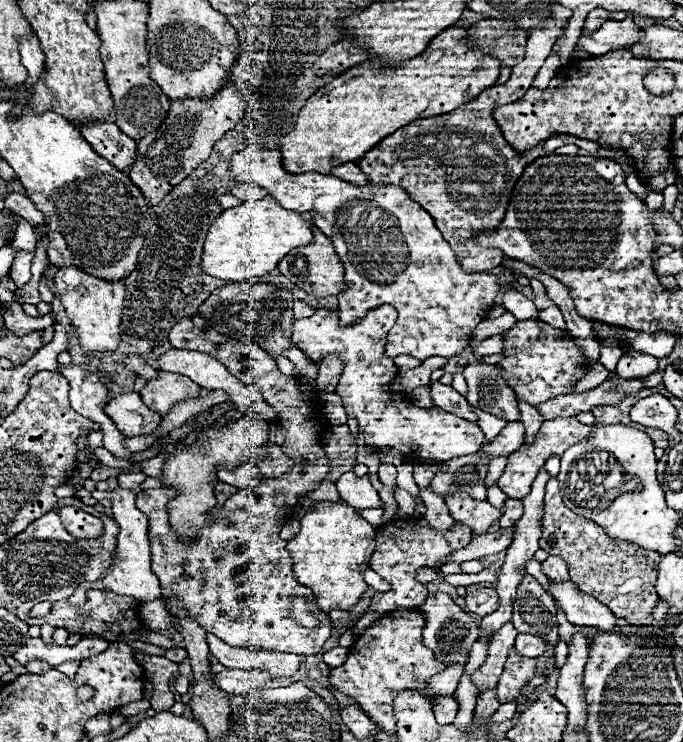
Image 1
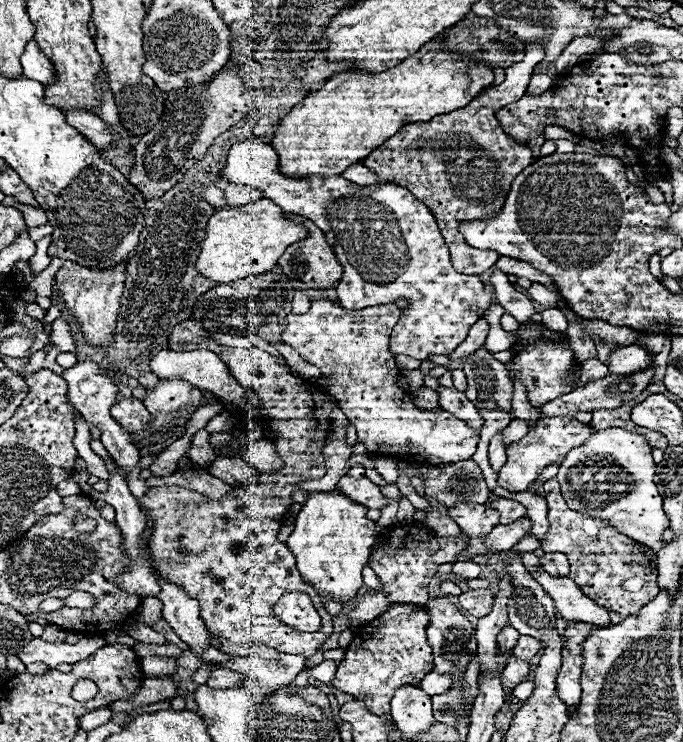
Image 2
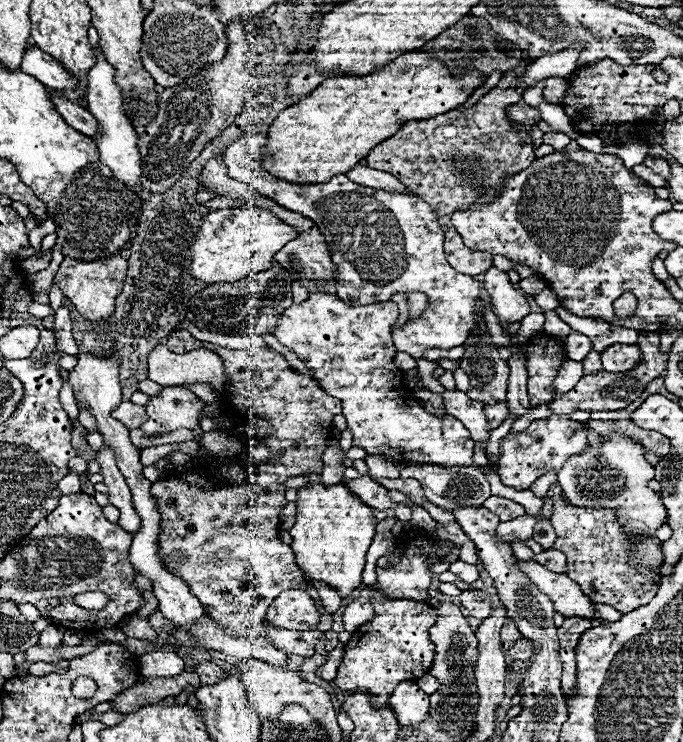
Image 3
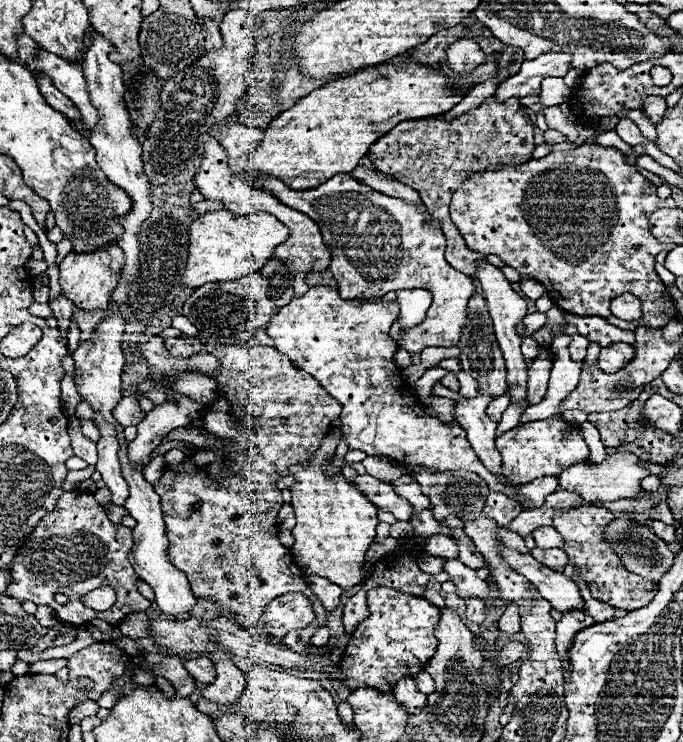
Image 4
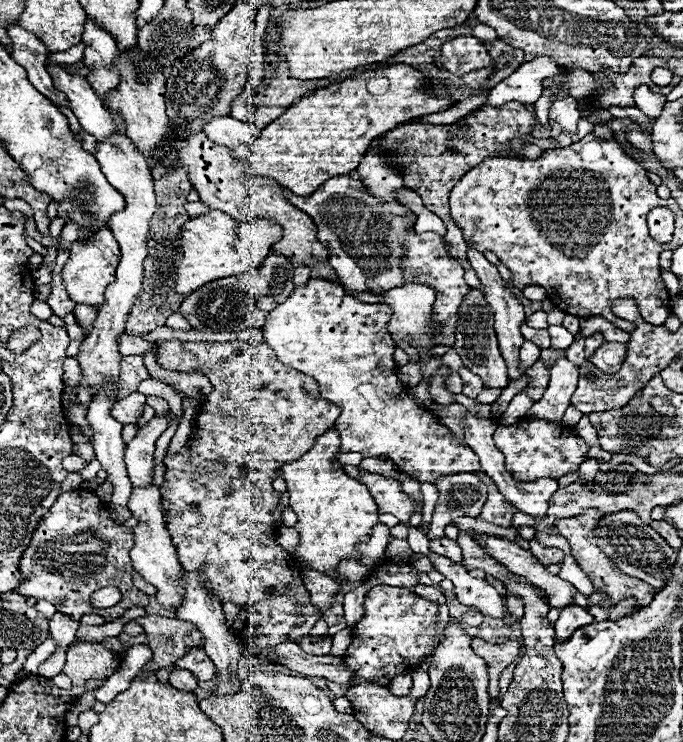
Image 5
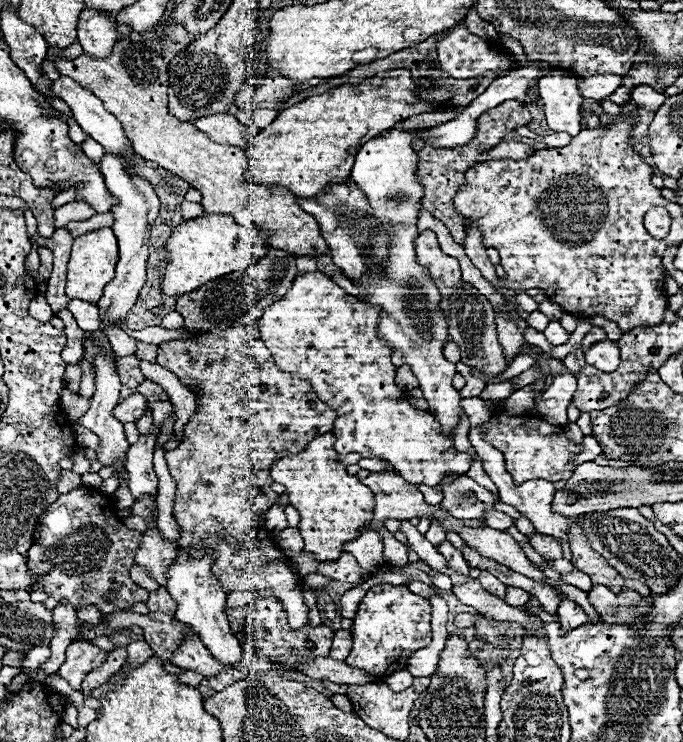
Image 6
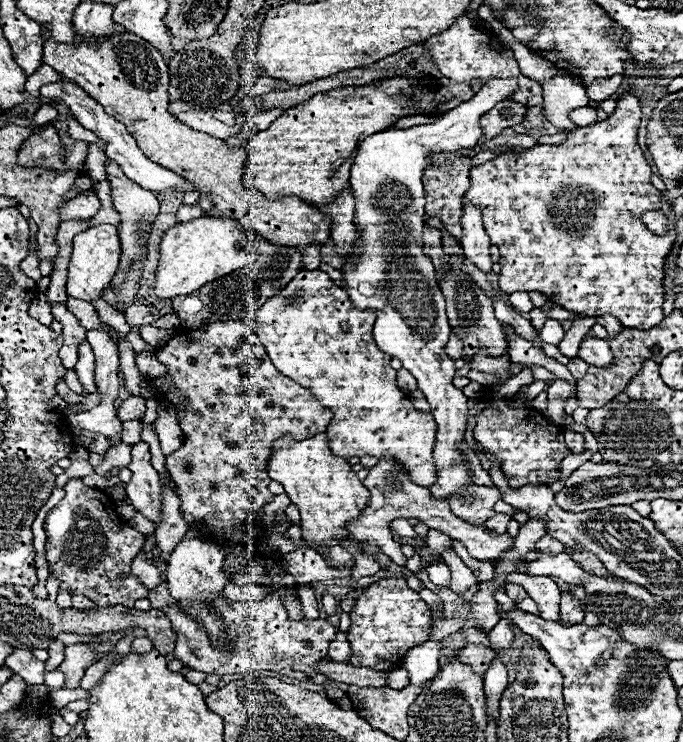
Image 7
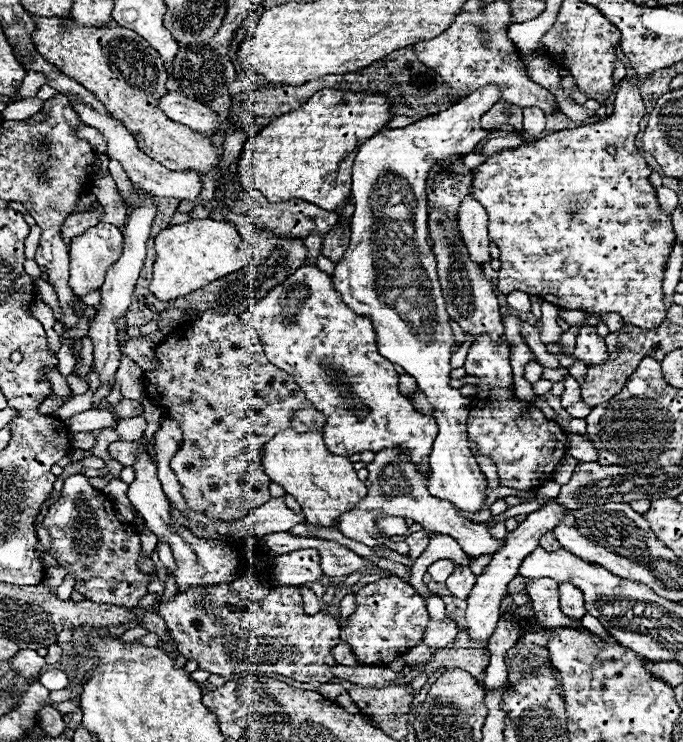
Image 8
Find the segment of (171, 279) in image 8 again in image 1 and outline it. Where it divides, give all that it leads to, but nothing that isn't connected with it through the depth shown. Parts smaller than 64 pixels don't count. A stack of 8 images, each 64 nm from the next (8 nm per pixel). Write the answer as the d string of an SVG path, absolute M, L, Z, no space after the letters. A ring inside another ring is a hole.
M272 196L228 208L210 226L204 242L202 268L214 278L232 282L248 282L254 276L266 276L276 270L284 256L296 246L308 246L314 242L312 226L312 214L286 210Z

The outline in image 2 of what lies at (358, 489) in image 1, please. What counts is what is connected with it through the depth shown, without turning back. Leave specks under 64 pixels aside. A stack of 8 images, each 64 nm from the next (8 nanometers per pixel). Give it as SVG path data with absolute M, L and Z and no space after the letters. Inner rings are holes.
M342 476L336 490L340 490L352 502L362 504L364 508L382 510L386 506L386 498L380 492L380 488L374 482L370 482L366 476L360 478L360 480L356 480L352 476Z

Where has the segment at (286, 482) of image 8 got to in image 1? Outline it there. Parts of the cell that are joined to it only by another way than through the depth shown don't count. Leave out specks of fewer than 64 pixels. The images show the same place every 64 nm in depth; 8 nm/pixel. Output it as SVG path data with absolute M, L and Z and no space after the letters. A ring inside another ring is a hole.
M320 502L300 520L300 532L288 542L286 550L290 552L296 580L314 592L322 612L334 608L350 610L366 594L368 584L364 582L364 572L376 546L374 530L346 502Z

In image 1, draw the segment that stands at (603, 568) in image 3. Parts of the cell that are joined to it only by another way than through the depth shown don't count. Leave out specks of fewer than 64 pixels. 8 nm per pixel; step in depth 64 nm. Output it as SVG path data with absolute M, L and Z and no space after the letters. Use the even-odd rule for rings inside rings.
M550 478L546 486L544 532L540 548L548 554L558 554L564 558L570 566L570 580L582 592L606 604L618 618L624 618L632 626L650 626L652 612L658 602L654 584L658 578L660 554L628 542L614 542L600 526L596 526L596 522L570 512L560 498L556 478Z

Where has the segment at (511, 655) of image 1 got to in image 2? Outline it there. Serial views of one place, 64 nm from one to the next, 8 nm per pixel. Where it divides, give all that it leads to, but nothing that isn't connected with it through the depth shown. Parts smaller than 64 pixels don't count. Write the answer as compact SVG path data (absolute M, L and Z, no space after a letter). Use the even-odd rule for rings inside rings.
M510 656L508 658L508 664L502 672L502 686L504 686L504 694L512 694L512 690L528 680L532 668L530 668L530 662L528 660L522 660L522 658L516 658L516 656Z

